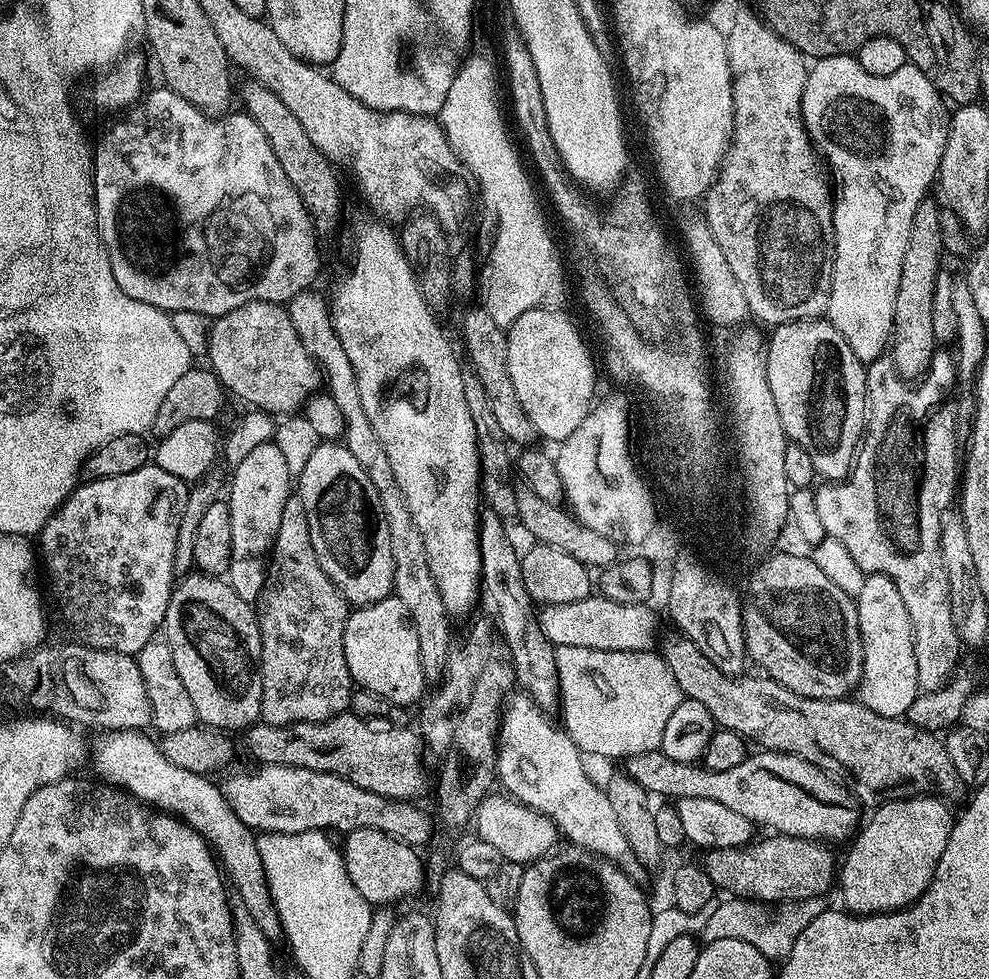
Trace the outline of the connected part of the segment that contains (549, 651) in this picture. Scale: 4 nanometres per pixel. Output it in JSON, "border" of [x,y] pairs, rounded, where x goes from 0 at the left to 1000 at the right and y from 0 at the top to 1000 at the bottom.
{"border":[[[486,518],[483,524],[483,562],[485,563],[485,594],[488,608],[502,616],[502,633],[510,649],[513,669],[522,684],[522,699],[546,724],[555,729],[566,723],[566,698],[562,692],[562,662],[548,648],[543,622],[528,594],[526,568],[517,560],[508,537],[508,530],[496,519]]]}

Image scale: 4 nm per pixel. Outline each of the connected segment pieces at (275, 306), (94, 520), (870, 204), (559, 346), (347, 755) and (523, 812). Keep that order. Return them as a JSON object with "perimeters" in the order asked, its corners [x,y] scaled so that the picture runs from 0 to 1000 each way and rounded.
{"perimeters":[[[[251,306],[229,322],[217,324],[213,331],[209,371],[228,397],[248,409],[251,415],[272,423],[295,423],[321,399],[320,391],[325,391],[326,381],[305,353],[286,309]]],[[[151,472],[145,474],[140,480],[131,480],[131,484],[119,484],[98,490],[89,490],[74,498],[73,504],[65,510],[65,514],[57,520],[57,524],[50,529],[49,536],[38,544],[38,568],[42,573],[42,580],[49,583],[49,588],[53,591],[53,601],[57,604],[58,611],[61,612],[61,625],[65,628],[70,644],[77,649],[74,651],[80,657],[88,658],[90,662],[102,662],[108,666],[122,666],[128,670],[133,670],[142,666],[144,660],[148,660],[150,655],[163,645],[168,619],[174,610],[176,585],[178,584],[180,537],[184,537],[191,502],[191,495],[187,491],[176,488],[176,484],[168,484],[168,480],[164,480],[156,472]]],[[[858,55],[856,57],[831,57],[818,68],[815,88],[811,92],[811,121],[813,131],[817,134],[817,142],[821,144],[824,154],[831,160],[844,188],[841,205],[841,256],[839,258],[835,326],[838,331],[845,334],[847,341],[851,341],[851,345],[855,345],[855,353],[859,353],[859,358],[863,358],[863,362],[869,368],[881,370],[895,361],[902,346],[904,308],[908,304],[908,288],[912,285],[912,263],[916,260],[916,247],[920,243],[920,227],[924,227],[924,215],[928,215],[930,207],[939,199],[938,191],[941,188],[943,191],[950,175],[952,157],[957,153],[961,110],[956,99],[951,98],[947,90],[940,84],[940,80],[936,80],[936,76],[932,76],[932,72],[928,72],[922,65],[914,65],[912,72],[904,72],[904,76],[895,78],[876,76],[876,72],[872,72],[872,67],[866,62],[865,56]]],[[[551,313],[549,315],[541,315],[540,317],[532,317],[532,321],[528,321],[528,325],[524,325],[520,330],[514,332],[512,336],[514,340],[512,374],[516,378],[516,390],[520,390],[520,398],[524,402],[524,411],[528,413],[528,419],[532,421],[532,427],[536,427],[536,431],[542,436],[543,442],[547,446],[551,445],[554,449],[569,451],[572,447],[576,447],[576,443],[580,443],[580,439],[584,439],[584,435],[588,435],[588,431],[601,416],[599,403],[603,400],[603,376],[599,373],[599,360],[595,356],[595,351],[590,348],[589,341],[582,336],[581,329],[572,320],[565,319],[564,316],[565,314],[562,313]]],[[[349,725],[333,735],[306,735],[300,740],[260,737],[250,745],[251,764],[263,780],[288,780],[319,789],[348,793],[394,817],[417,815],[429,801],[429,776],[425,773],[427,756],[408,742],[379,744],[375,734],[358,731]]],[[[513,811],[497,812],[490,812],[479,826],[480,853],[487,860],[495,860],[495,864],[501,864],[510,879],[533,885],[563,865],[564,851],[557,838],[552,837],[546,829],[525,821]]]]}

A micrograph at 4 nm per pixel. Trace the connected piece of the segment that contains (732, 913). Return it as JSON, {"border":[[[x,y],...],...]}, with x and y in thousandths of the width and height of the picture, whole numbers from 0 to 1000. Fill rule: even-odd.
{"border":[[[824,916],[806,920],[790,921],[753,921],[749,918],[736,917],[728,924],[724,932],[716,937],[716,944],[708,953],[709,959],[716,963],[730,958],[742,957],[747,960],[758,961],[767,971],[776,975],[778,982],[789,983],[797,978],[807,954],[811,952],[827,936],[835,930],[834,918]]]}

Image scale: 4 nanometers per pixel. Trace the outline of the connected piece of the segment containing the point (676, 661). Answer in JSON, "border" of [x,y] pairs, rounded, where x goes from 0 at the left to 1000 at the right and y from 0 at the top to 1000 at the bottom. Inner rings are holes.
{"border":[[[687,648],[675,650],[672,654],[670,651],[665,666],[677,680],[677,688],[681,688],[681,697],[686,697],[689,708],[710,717],[710,721],[718,725],[720,734],[729,745],[742,747],[757,757],[765,756],[769,765],[797,768],[819,778],[848,798],[871,822],[889,823],[898,817],[931,811],[964,815],[971,808],[976,808],[977,802],[969,795],[969,787],[965,787],[961,770],[957,770],[953,755],[947,749],[924,742],[917,733],[884,729],[884,725],[880,725],[866,713],[828,715],[808,711],[795,705],[795,701],[791,701],[786,695],[779,695],[771,688],[749,688],[738,693],[730,688],[730,684],[726,684],[726,680],[722,680],[710,668],[710,664],[706,664],[706,660],[702,660],[702,656]]]}

